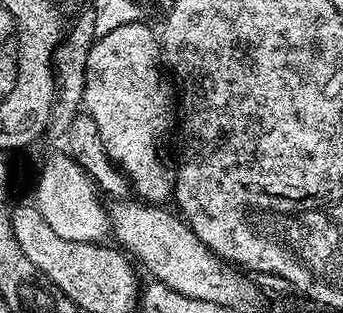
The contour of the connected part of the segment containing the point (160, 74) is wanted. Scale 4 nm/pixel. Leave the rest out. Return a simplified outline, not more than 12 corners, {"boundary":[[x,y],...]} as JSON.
{"boundary":[[157,31],[95,39],[83,109],[135,197],[176,192]]}

